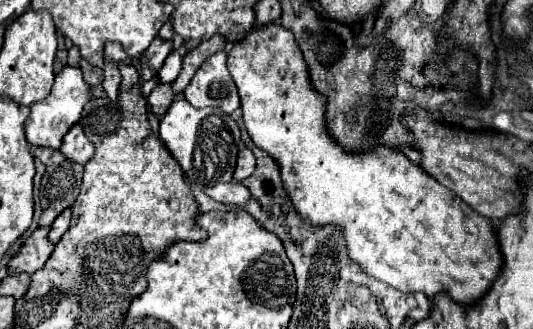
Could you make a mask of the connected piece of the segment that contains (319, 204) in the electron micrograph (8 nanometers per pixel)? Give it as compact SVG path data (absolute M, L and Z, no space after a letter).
M274 22L260 28L254 26L244 40L236 42L228 52L228 70L238 86L246 132L258 148L266 150L280 164L284 188L296 210L304 218L310 218L312 224L340 224L350 258L358 262L368 276L404 294L422 292L434 298L436 292L446 292L462 306L476 304L490 290L502 268L496 226L412 164L402 152L380 148L380 152L360 152L360 156L352 156L352 152L344 152L338 144L332 144L324 124L326 100L310 86L308 68L292 32Z

